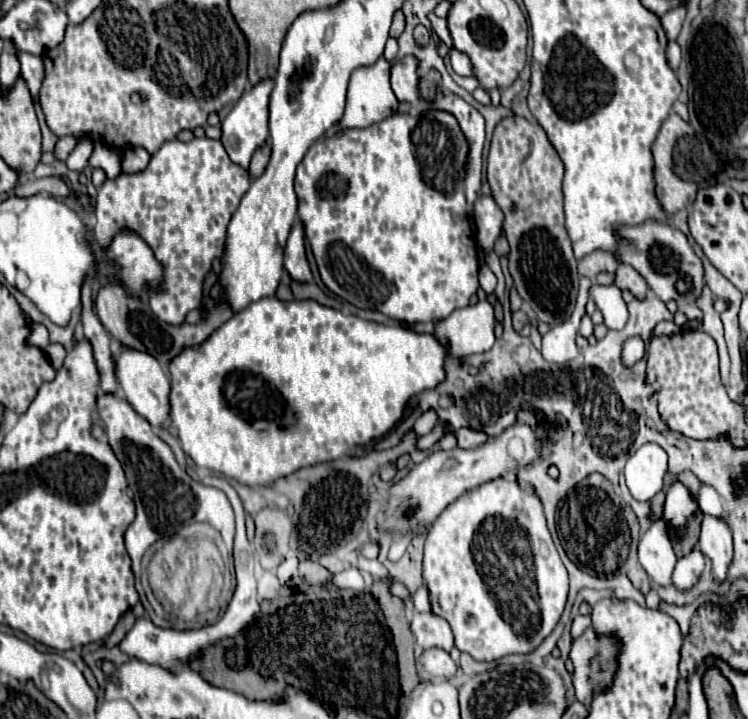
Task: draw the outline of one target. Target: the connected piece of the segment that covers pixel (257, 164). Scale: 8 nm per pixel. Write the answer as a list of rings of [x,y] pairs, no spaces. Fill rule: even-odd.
[[[266,141],[260,149],[256,149],[256,153],[252,157],[252,163],[250,163],[250,169],[248,169],[250,175],[252,177],[258,177],[266,169],[268,161],[270,161],[270,143]]]

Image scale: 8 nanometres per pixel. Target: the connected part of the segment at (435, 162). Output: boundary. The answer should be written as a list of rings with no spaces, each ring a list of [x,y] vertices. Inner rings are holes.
[[[397,111],[390,117],[380,121],[378,125],[370,125],[364,129],[342,129],[332,135],[324,135],[308,149],[302,163],[296,171],[296,193],[298,193],[298,213],[306,227],[306,239],[312,245],[320,277],[324,285],[336,293],[338,297],[346,299],[348,303],[360,309],[376,309],[390,319],[396,319],[406,325],[414,323],[436,323],[446,319],[454,309],[462,309],[470,305],[470,297],[476,295],[478,283],[478,255],[476,255],[476,241],[472,237],[472,227],[468,219],[468,205],[464,197],[464,179],[466,179],[466,163],[468,163],[470,143],[466,141],[458,121],[448,111],[422,111],[418,115],[410,116]],[[376,273],[384,279],[384,287],[376,287]]]

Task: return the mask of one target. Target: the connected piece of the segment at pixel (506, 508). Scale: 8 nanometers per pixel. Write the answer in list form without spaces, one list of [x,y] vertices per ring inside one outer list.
[[[510,475],[470,489],[440,513],[426,537],[422,575],[430,591],[432,613],[448,621],[456,647],[478,661],[534,651],[556,627],[568,595],[568,573],[546,527],[542,503],[530,487],[516,483]]]

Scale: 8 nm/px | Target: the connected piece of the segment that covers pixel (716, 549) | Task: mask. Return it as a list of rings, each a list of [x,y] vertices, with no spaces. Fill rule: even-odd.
[[[704,515],[698,547],[712,561],[712,573],[716,581],[724,581],[732,561],[732,533],[728,523],[722,517]]]

